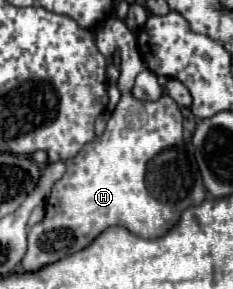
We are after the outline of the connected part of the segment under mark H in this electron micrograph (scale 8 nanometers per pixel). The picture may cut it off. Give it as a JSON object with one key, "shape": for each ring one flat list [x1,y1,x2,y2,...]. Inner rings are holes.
{"shape":[[110,17,104,23,104,27,96,33,96,45,100,53,106,56,112,55,116,50,120,51,120,59,122,59,120,79,118,79,120,101,106,125,104,135,96,137,94,143,88,143,86,147,82,147,82,151,76,157,64,161,66,173,54,185,52,195,46,201,44,221,40,221,28,231,28,251,22,259,24,273,34,273,46,265,52,265,68,255,74,255,86,249,108,227,116,227,116,225,126,227,130,233,142,239,162,237,178,223,186,207,198,205,206,197,200,171,190,165,190,157,184,147,184,139,182,139,184,119,182,119,180,107,166,93,162,95,160,101,138,101,132,95,134,77,144,69,136,35,128,29,128,25,122,19]]}

